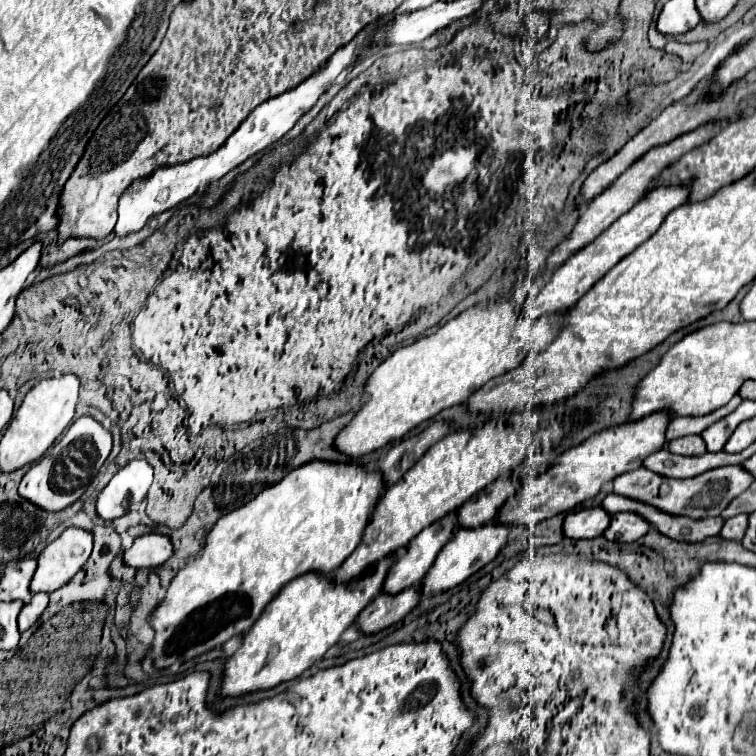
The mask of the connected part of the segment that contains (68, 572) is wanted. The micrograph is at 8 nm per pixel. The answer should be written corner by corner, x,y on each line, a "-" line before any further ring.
66,528
36,558
38,568
30,582
30,592
54,592
64,586
90,558
92,534
80,528

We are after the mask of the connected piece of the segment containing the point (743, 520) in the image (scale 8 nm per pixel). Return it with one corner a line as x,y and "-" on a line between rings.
746,514
730,518
730,520
724,522
724,526
720,530
720,538
724,538
724,540
740,540
744,536
746,526
748,526
748,516

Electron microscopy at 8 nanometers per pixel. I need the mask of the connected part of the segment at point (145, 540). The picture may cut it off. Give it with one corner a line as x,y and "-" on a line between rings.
150,532
144,536
134,538
134,544
124,550
122,562
130,568
158,568
172,556
172,542
168,542
168,536

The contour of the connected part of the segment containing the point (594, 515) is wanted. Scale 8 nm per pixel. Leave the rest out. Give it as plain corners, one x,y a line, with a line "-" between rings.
600,506
568,512
564,518
564,526
562,526
564,538
572,538
572,540
598,538
608,528
608,522
610,522
610,516
604,514

